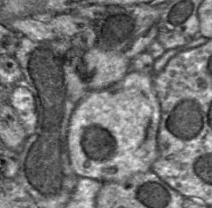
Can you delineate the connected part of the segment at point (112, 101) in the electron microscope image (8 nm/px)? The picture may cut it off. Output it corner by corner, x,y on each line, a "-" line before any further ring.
130,69
117,83
89,91
72,112
68,127
67,149
73,171
78,177
109,182
151,170
158,157
160,118
153,74

